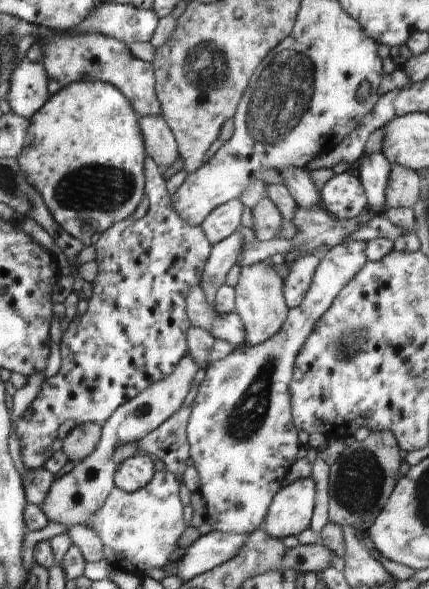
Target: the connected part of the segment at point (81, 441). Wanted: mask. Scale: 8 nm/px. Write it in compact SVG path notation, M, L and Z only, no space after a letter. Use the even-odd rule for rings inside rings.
M100 423L77 425L64 439L63 450L68 459L78 466L97 451L103 436L104 425Z

